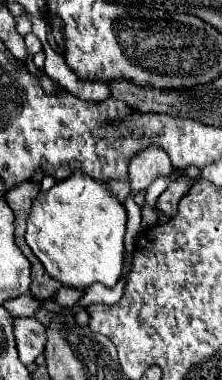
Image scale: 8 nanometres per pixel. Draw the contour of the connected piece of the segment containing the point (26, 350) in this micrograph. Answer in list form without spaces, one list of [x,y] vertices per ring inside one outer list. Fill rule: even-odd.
[[[18,318],[16,320],[16,346],[22,364],[30,364],[44,352],[46,346],[46,328],[38,324],[34,318]]]

